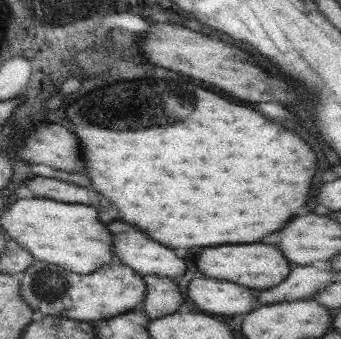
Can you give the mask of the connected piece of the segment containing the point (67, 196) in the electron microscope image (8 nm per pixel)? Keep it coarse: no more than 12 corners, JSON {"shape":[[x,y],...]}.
{"shape":[[32,175],[23,188],[34,198],[86,204],[102,224],[114,220],[110,204],[92,190]]}

